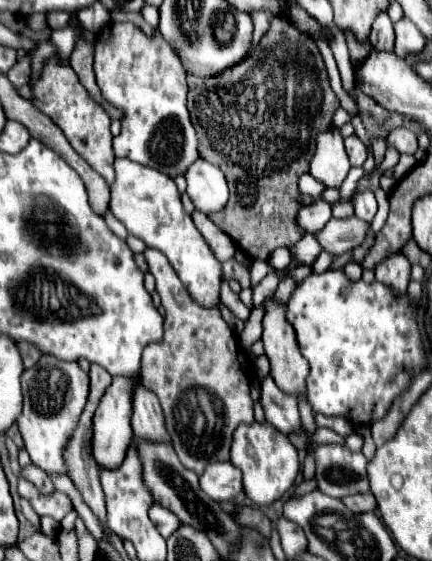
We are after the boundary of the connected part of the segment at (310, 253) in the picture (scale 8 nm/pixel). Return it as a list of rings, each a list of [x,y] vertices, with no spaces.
[[[307,233],[295,247],[291,247],[291,251],[295,253],[297,259],[297,263],[291,263],[293,267],[293,265],[311,265],[321,249],[319,249],[319,241],[315,241],[315,235]]]

